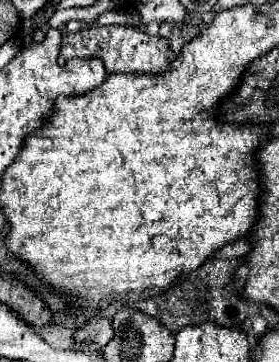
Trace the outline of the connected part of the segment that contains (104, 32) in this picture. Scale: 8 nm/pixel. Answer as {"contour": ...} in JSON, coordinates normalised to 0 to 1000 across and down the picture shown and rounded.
{"contour":[[[391,69],[391,75],[319,75],[269,91],[233,91],[211,141],[211,174],[262,157],[362,157],[384,202],[566,202],[599,196],[609,166],[599,157],[606,113],[591,102],[541,102],[505,80],[470,69]]]}

